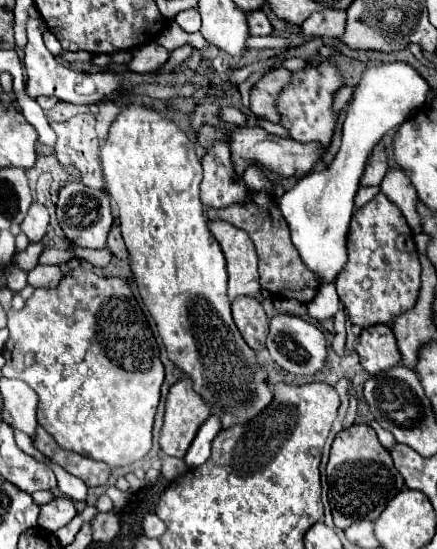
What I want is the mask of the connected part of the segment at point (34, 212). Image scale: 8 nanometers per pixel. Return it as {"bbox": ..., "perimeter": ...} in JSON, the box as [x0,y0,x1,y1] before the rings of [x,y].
{"bbox":[21,203,49,243],"perimeter":[[[33,203],[25,221],[21,223],[21,231],[29,237],[31,243],[35,241],[41,241],[45,231],[47,231],[47,225],[49,225],[49,213],[47,213],[47,207],[41,205],[41,203]]]}

